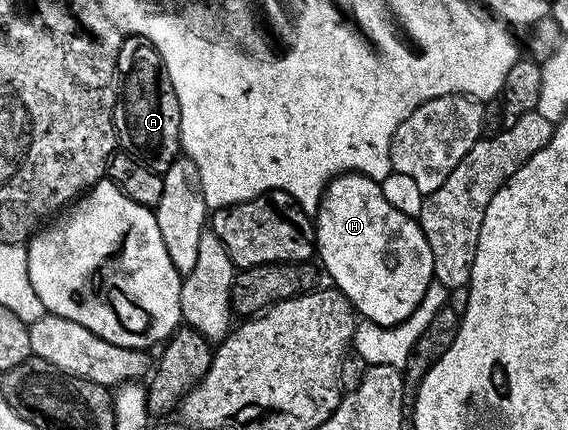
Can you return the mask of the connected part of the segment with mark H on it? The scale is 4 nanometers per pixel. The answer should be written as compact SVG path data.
M340 172L327 183L319 209L313 218L315 224L315 249L322 269L332 278L334 289L341 291L360 315L376 327L387 327L405 321L413 313L435 276L433 248L425 240L423 229L416 219L397 212L385 200L380 183L369 176L354 172Z

